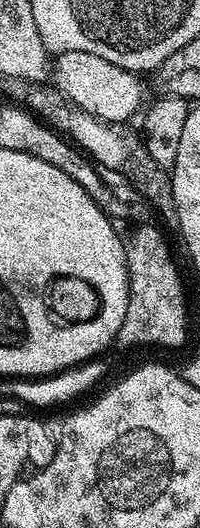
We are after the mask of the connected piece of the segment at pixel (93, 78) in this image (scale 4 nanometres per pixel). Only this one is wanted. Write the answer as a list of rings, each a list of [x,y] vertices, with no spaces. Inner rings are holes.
[[[90,52],[57,53],[50,66],[50,78],[56,81],[55,89],[79,110],[109,124],[121,124],[127,118],[134,117],[144,98],[144,90],[136,79],[139,77],[133,71],[108,63],[101,56],[91,55]]]

